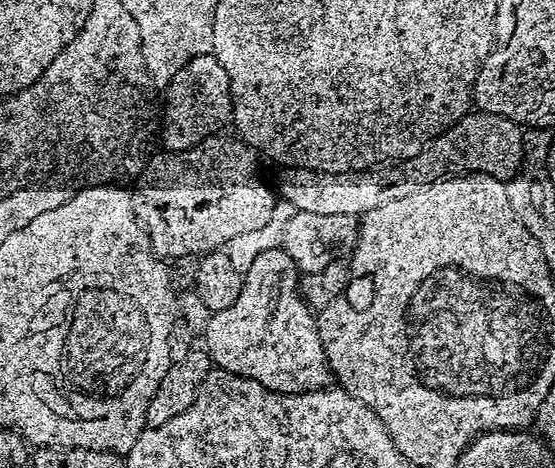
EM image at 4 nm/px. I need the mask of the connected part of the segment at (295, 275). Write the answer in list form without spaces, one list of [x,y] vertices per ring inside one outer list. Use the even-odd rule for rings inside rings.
[[[282,247],[257,253],[251,269],[246,269],[241,298],[229,310],[214,313],[207,324],[206,355],[222,371],[261,382],[261,386],[274,392],[297,394],[314,389],[315,372],[327,368],[327,355],[319,337],[316,313],[300,293],[295,293],[299,278],[298,265]]]

